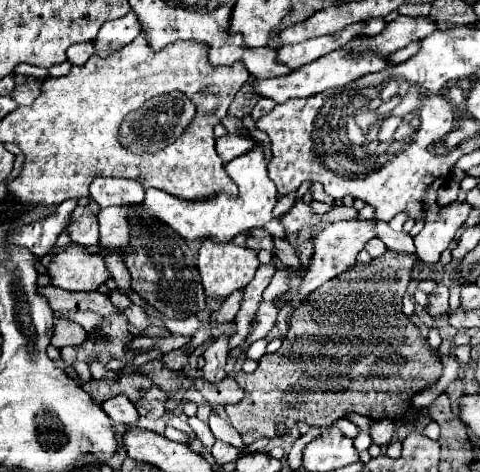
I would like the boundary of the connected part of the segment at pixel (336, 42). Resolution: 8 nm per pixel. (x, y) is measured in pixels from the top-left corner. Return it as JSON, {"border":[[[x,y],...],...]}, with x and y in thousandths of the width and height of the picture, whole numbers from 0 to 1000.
{"border":[[[740,49],[740,53],[727,53],[694,74],[673,74],[673,78],[660,78],[660,83],[640,83],[640,87],[627,87],[627,91],[615,91],[615,95],[590,95],[577,104],[577,125],[585,133],[594,133],[598,142],[606,146],[623,146],[656,125],[665,125],[669,117],[694,108],[694,104],[706,104],[715,100],[727,83],[744,78],[752,70],[752,61],[760,57],[765,49]]]}

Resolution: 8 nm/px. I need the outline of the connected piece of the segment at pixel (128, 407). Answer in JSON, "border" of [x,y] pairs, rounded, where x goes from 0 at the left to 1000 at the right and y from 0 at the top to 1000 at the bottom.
{"border":[[[240,837],[240,841],[223,845],[219,854],[210,854],[210,862],[215,862],[215,871],[219,871],[235,892],[248,892],[248,896],[256,896],[256,900],[265,900],[265,905],[277,905],[277,900],[285,896],[290,875],[285,875],[281,858],[277,858],[260,837]]]}

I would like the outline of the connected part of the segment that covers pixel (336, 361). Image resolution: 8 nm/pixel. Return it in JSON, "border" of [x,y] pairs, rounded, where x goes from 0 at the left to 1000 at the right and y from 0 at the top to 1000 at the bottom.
{"border":[[[806,532],[777,553],[781,557],[765,561],[740,557],[735,570],[719,574],[719,583],[706,583],[652,617],[652,625],[644,625],[606,667],[590,731],[573,748],[548,752],[531,790],[498,786],[490,794],[490,807],[510,824],[510,841],[494,858],[469,858],[469,871],[481,905],[502,917],[515,943],[527,934],[527,913],[540,926],[569,926],[577,896],[590,896],[598,909],[606,909],[610,896],[681,905],[723,871],[740,871],[769,888],[823,888],[856,862],[856,841],[865,833],[898,820],[919,799],[923,765],[906,752],[873,693],[835,659],[835,633],[856,591],[865,544]]]}

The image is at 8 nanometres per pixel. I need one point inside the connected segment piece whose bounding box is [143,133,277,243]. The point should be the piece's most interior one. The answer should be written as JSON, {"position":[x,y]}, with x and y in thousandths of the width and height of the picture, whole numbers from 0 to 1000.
{"position":[460,462]}

